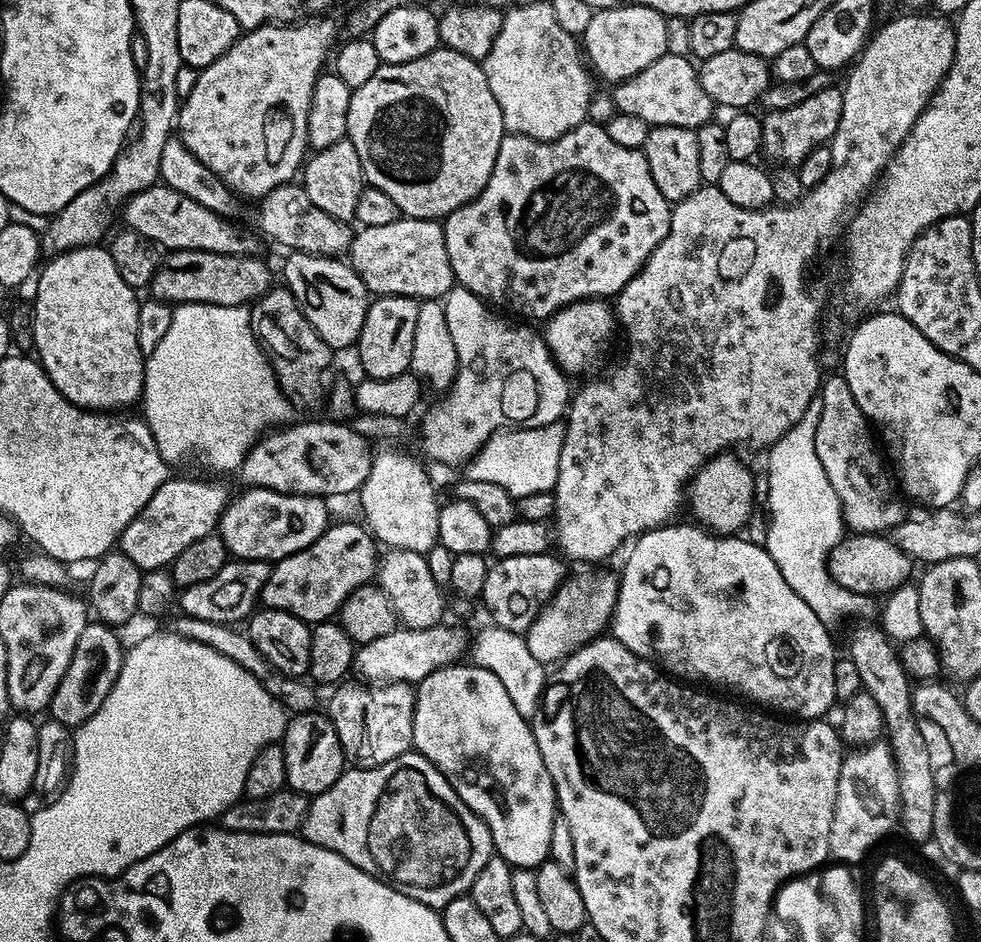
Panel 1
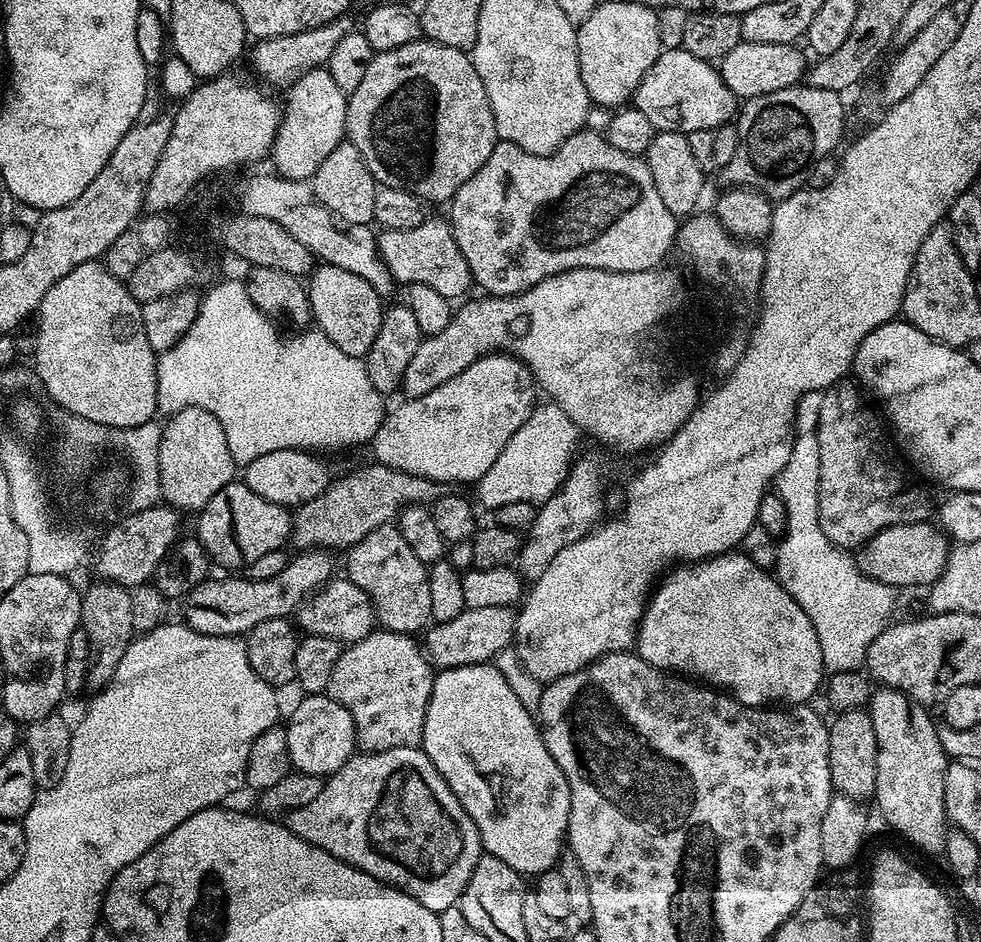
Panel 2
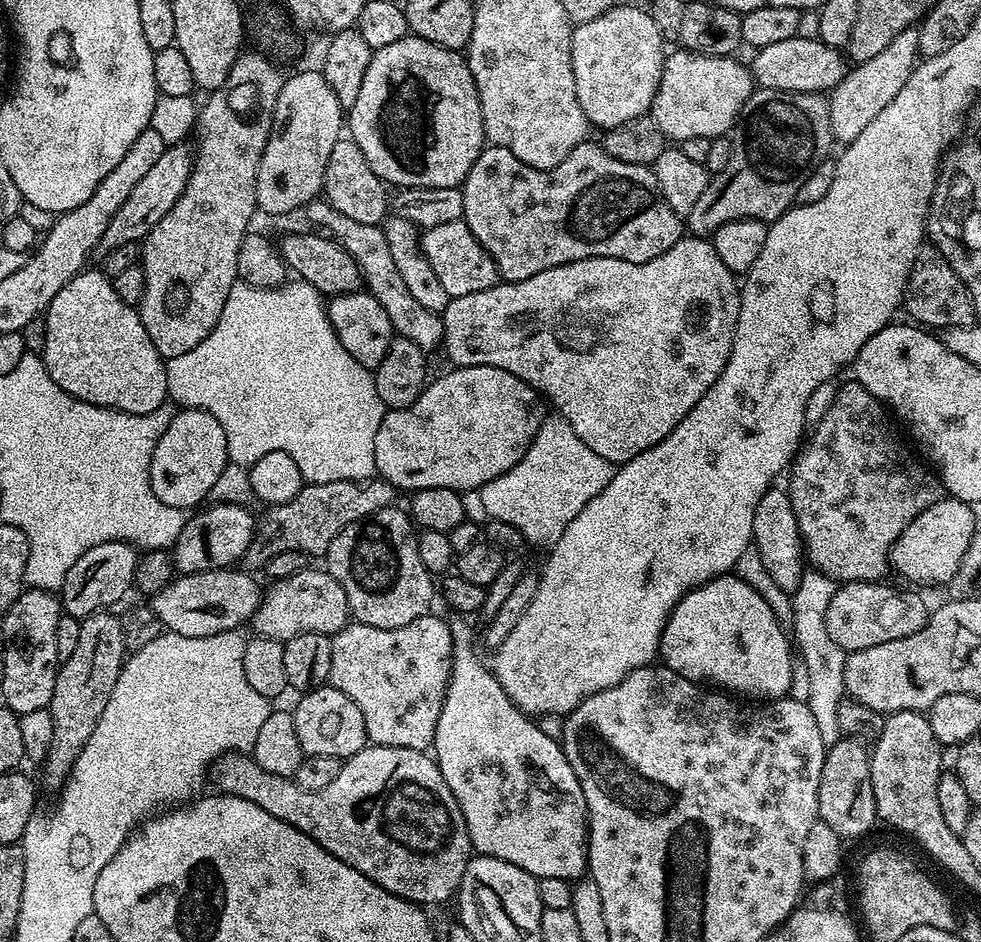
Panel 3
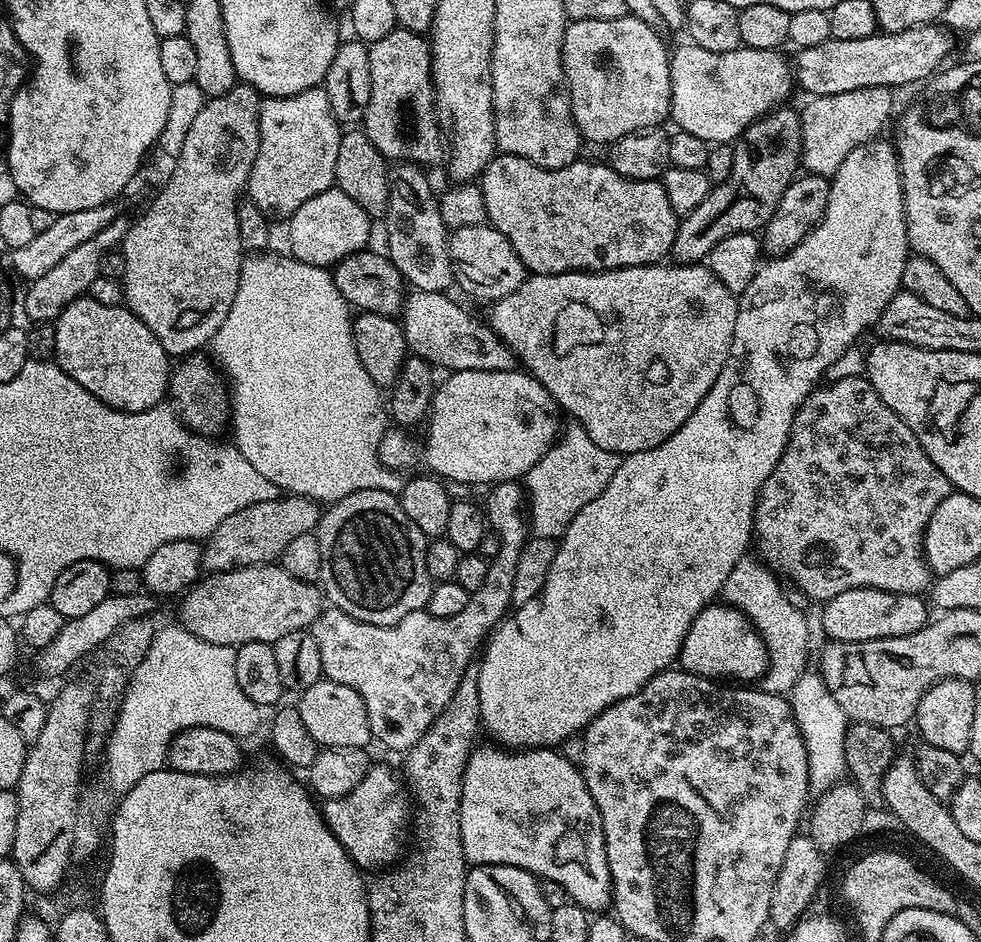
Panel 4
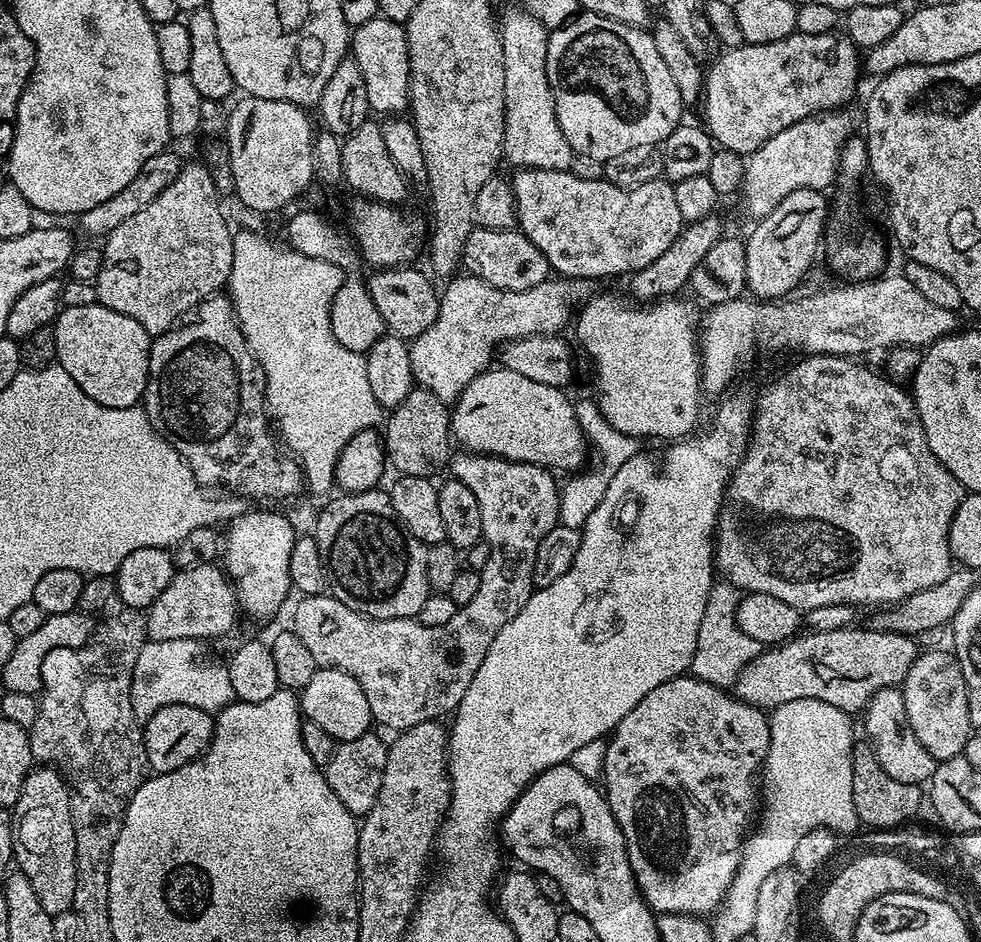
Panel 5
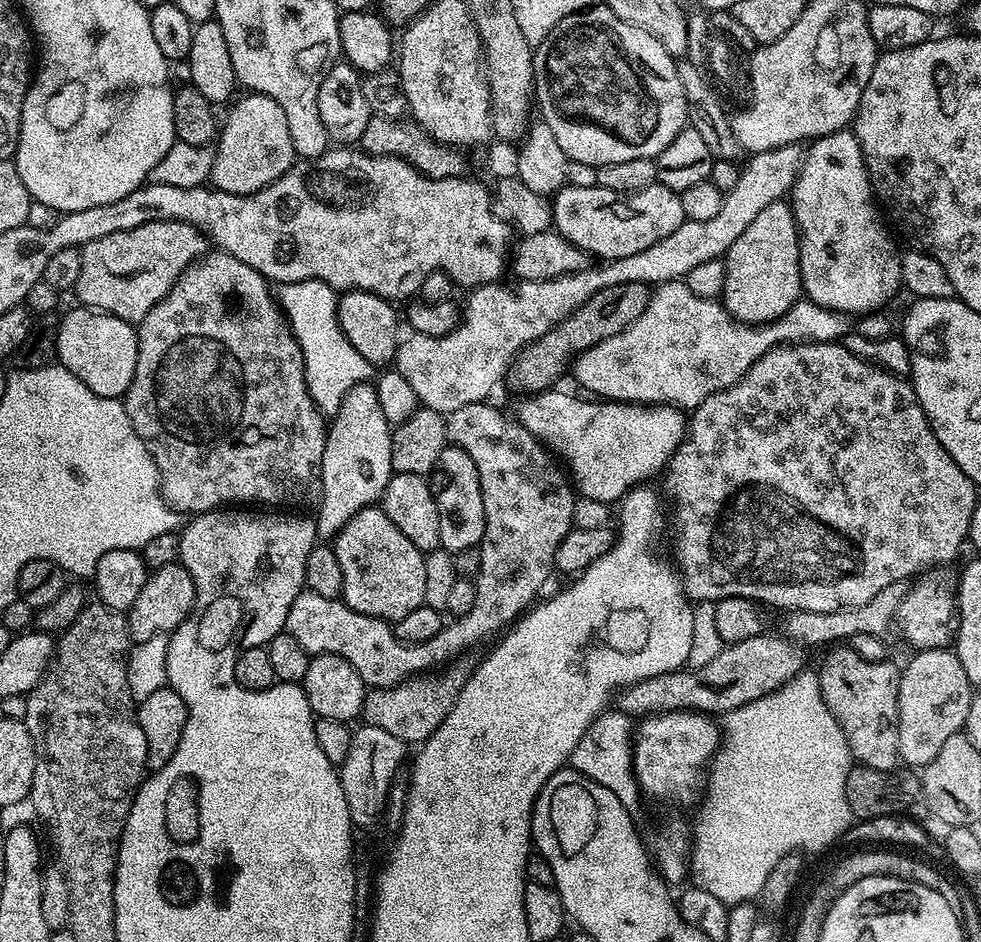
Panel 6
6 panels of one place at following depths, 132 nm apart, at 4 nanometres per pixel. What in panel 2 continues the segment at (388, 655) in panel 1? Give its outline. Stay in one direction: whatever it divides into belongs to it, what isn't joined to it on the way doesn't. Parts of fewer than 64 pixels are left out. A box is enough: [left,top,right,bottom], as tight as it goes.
[422,607,517,670]

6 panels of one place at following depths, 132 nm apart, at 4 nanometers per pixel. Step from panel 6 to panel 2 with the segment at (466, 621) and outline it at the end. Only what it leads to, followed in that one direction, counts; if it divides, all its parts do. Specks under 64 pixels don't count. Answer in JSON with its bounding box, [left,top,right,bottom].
[327,630,434,753]

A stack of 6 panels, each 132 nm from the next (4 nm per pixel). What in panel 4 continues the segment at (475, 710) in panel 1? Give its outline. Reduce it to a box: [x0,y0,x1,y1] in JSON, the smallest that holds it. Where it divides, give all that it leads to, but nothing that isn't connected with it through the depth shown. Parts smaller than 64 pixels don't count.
[460,746,612,914]

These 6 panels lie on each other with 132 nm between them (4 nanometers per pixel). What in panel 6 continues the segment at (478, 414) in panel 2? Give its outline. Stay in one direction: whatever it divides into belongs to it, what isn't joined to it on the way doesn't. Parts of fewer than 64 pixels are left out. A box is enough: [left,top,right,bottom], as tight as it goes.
[514,390,686,506]

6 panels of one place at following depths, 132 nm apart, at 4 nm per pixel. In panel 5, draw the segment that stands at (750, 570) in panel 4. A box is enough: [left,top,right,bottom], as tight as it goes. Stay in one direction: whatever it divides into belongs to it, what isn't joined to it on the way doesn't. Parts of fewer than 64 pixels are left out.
[689,580,762,683]

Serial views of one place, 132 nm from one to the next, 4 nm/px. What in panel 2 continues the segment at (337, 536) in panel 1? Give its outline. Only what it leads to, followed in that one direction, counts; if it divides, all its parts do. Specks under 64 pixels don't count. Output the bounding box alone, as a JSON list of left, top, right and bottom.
[183,548,333,637]

